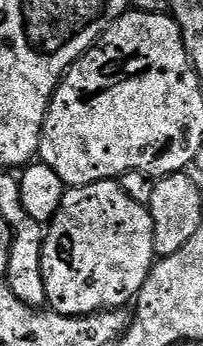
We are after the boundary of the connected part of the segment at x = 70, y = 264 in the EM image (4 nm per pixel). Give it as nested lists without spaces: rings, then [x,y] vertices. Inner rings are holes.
[[[116,181],[66,189],[59,212],[48,223],[43,248],[48,309],[81,318],[128,307],[140,294],[158,258],[149,207],[135,204]]]

